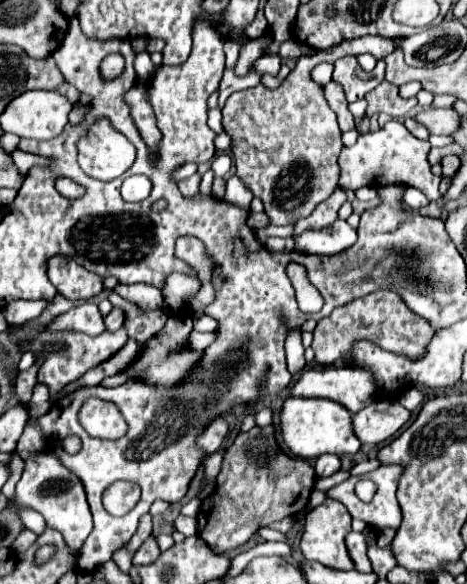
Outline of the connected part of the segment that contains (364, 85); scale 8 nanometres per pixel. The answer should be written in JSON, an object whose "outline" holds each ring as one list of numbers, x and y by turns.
{"outline":[[342,57,334,63,334,81,344,87,348,101,358,101,368,91,372,91,376,85,382,83,384,67,386,65,380,59,372,71,364,71,356,61,356,57]]}

